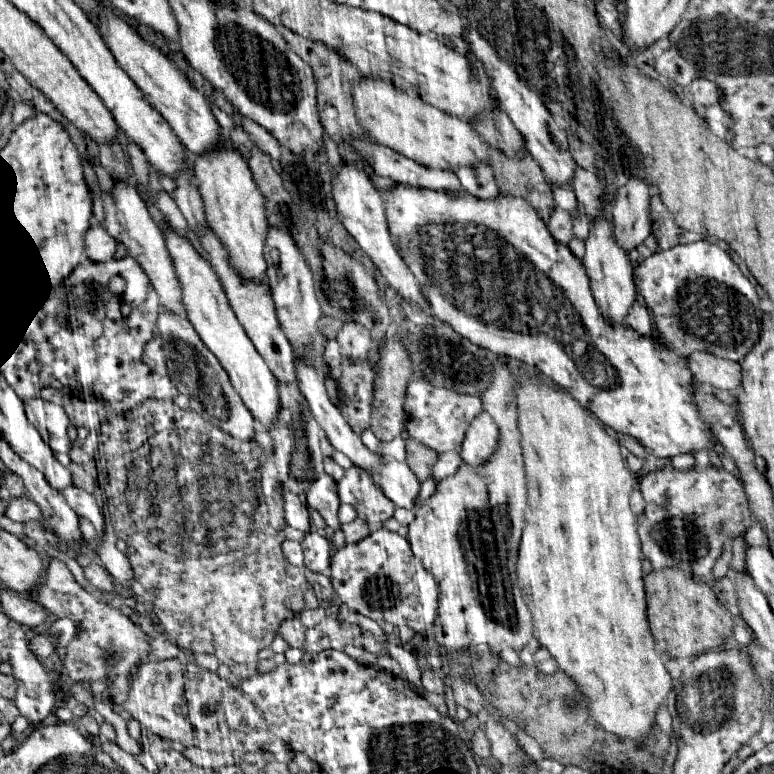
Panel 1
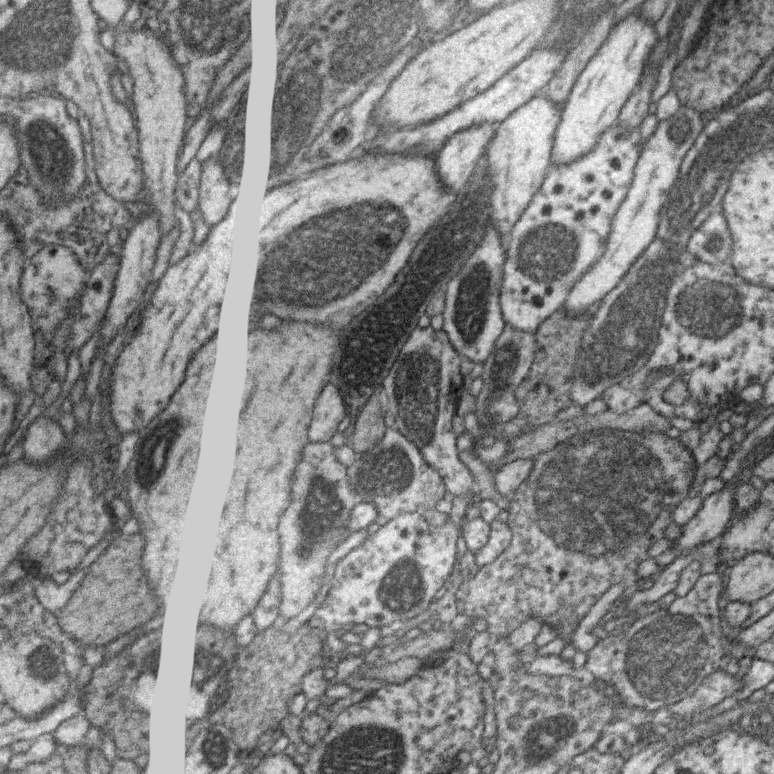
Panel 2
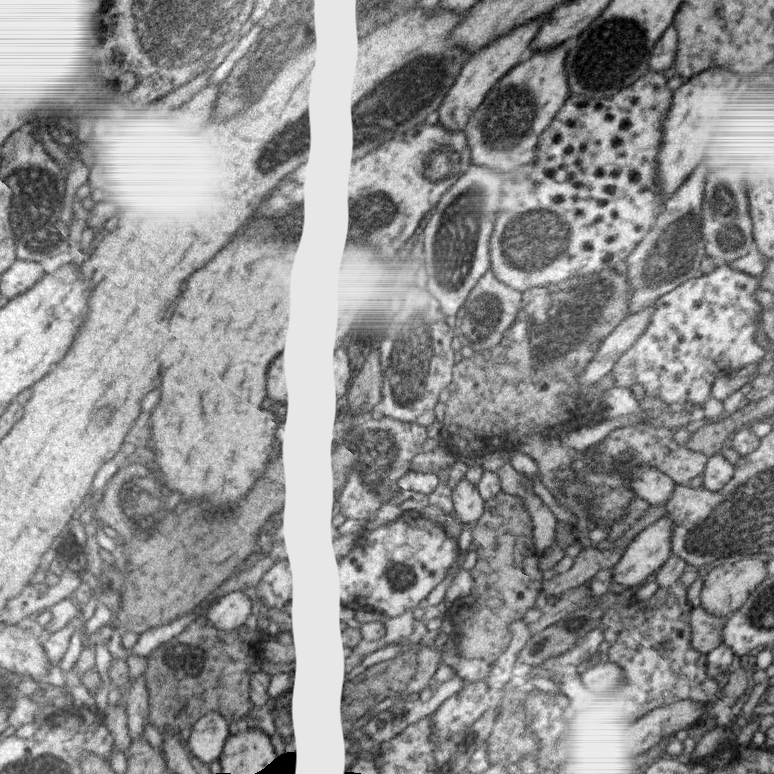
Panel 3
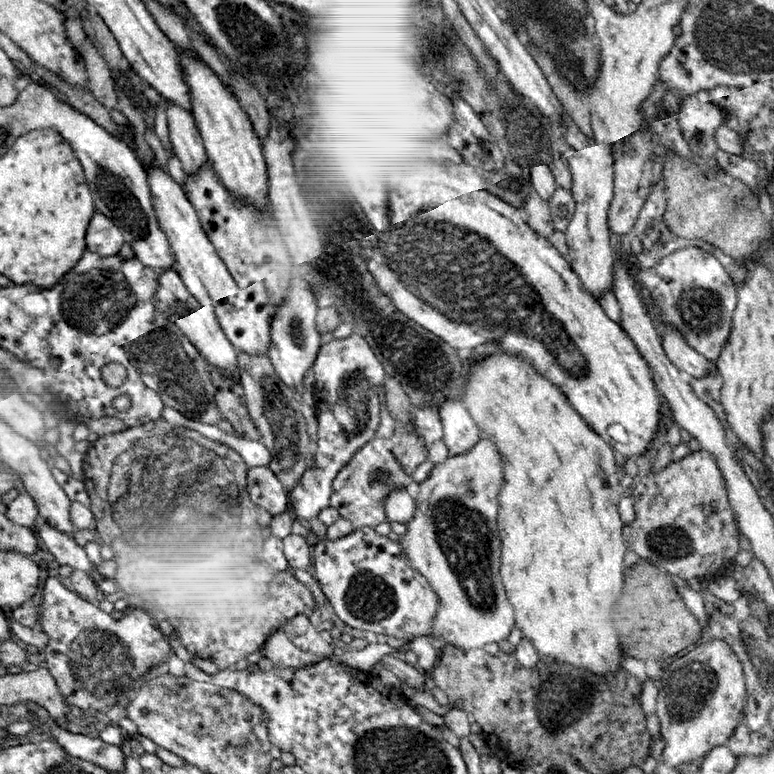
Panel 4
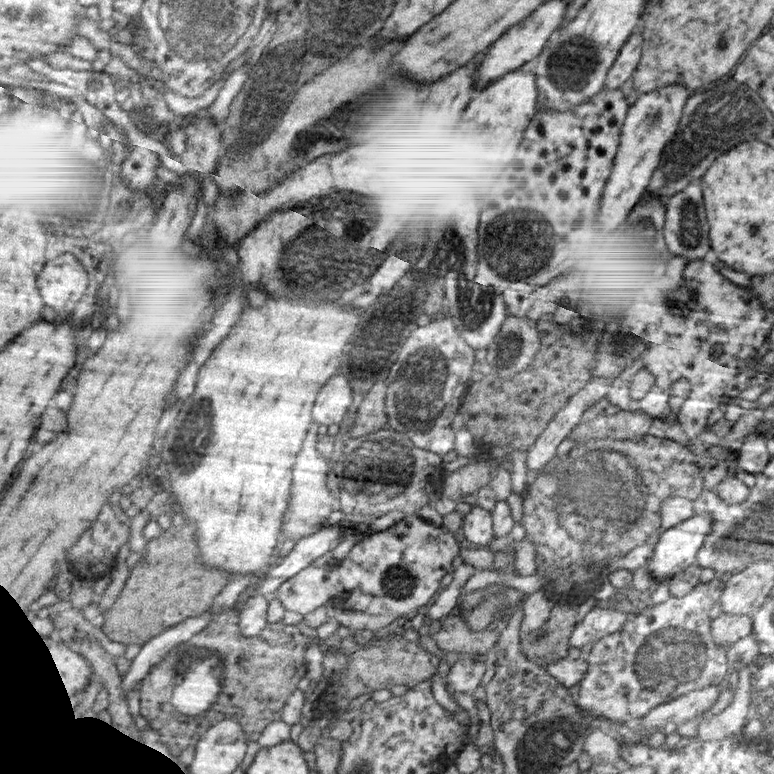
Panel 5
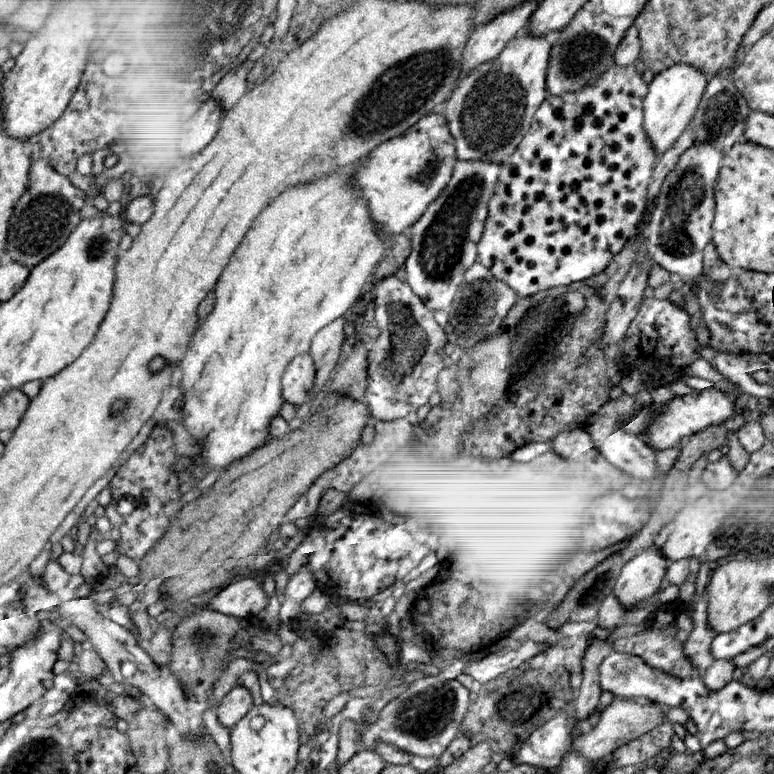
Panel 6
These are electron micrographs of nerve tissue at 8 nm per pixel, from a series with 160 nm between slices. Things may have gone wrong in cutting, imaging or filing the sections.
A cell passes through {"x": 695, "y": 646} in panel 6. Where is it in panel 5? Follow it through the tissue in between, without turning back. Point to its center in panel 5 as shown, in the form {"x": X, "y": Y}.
{"x": 726, "y": 630}

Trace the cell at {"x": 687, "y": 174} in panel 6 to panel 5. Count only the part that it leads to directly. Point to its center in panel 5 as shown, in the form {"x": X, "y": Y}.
{"x": 685, "y": 228}

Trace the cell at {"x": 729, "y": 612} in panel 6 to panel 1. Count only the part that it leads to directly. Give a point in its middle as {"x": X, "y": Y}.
{"x": 8, "y": 559}

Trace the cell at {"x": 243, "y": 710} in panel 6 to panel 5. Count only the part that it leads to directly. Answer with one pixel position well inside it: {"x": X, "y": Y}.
{"x": 224, "y": 747}

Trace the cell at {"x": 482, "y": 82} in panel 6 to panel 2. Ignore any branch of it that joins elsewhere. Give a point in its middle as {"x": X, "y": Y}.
{"x": 520, "y": 157}

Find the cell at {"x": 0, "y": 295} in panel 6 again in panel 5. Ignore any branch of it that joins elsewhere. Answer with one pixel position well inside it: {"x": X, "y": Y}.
{"x": 64, "y": 283}

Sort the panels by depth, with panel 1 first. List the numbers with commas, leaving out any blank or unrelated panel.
1, 4, 2, 5, 3, 6

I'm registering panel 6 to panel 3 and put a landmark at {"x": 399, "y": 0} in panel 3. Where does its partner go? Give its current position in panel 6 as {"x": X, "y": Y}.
{"x": 375, "y": 11}

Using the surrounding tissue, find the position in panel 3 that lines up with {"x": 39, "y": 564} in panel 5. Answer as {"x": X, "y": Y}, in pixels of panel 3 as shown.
{"x": 14, "y": 565}

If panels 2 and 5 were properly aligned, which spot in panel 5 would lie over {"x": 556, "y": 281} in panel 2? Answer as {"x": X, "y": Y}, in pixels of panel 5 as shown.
{"x": 528, "y": 273}

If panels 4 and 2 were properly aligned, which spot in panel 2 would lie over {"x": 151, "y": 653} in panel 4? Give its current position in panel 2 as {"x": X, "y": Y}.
{"x": 618, "y": 648}

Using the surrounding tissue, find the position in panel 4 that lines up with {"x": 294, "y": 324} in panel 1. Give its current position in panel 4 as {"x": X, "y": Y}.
{"x": 279, "y": 330}

